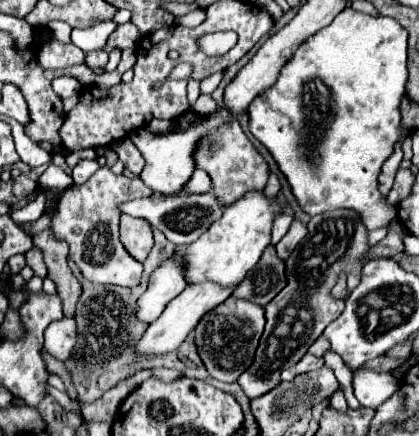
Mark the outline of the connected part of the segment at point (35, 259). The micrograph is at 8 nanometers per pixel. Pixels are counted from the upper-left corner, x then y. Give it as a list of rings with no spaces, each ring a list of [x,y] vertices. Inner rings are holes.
[[[32,247],[28,253],[26,253],[26,263],[28,263],[28,267],[32,267],[32,271],[38,275],[38,277],[46,277],[46,273],[48,273],[48,269],[46,269],[46,265],[44,265],[44,259],[42,259],[42,251],[38,249],[38,247]]]

